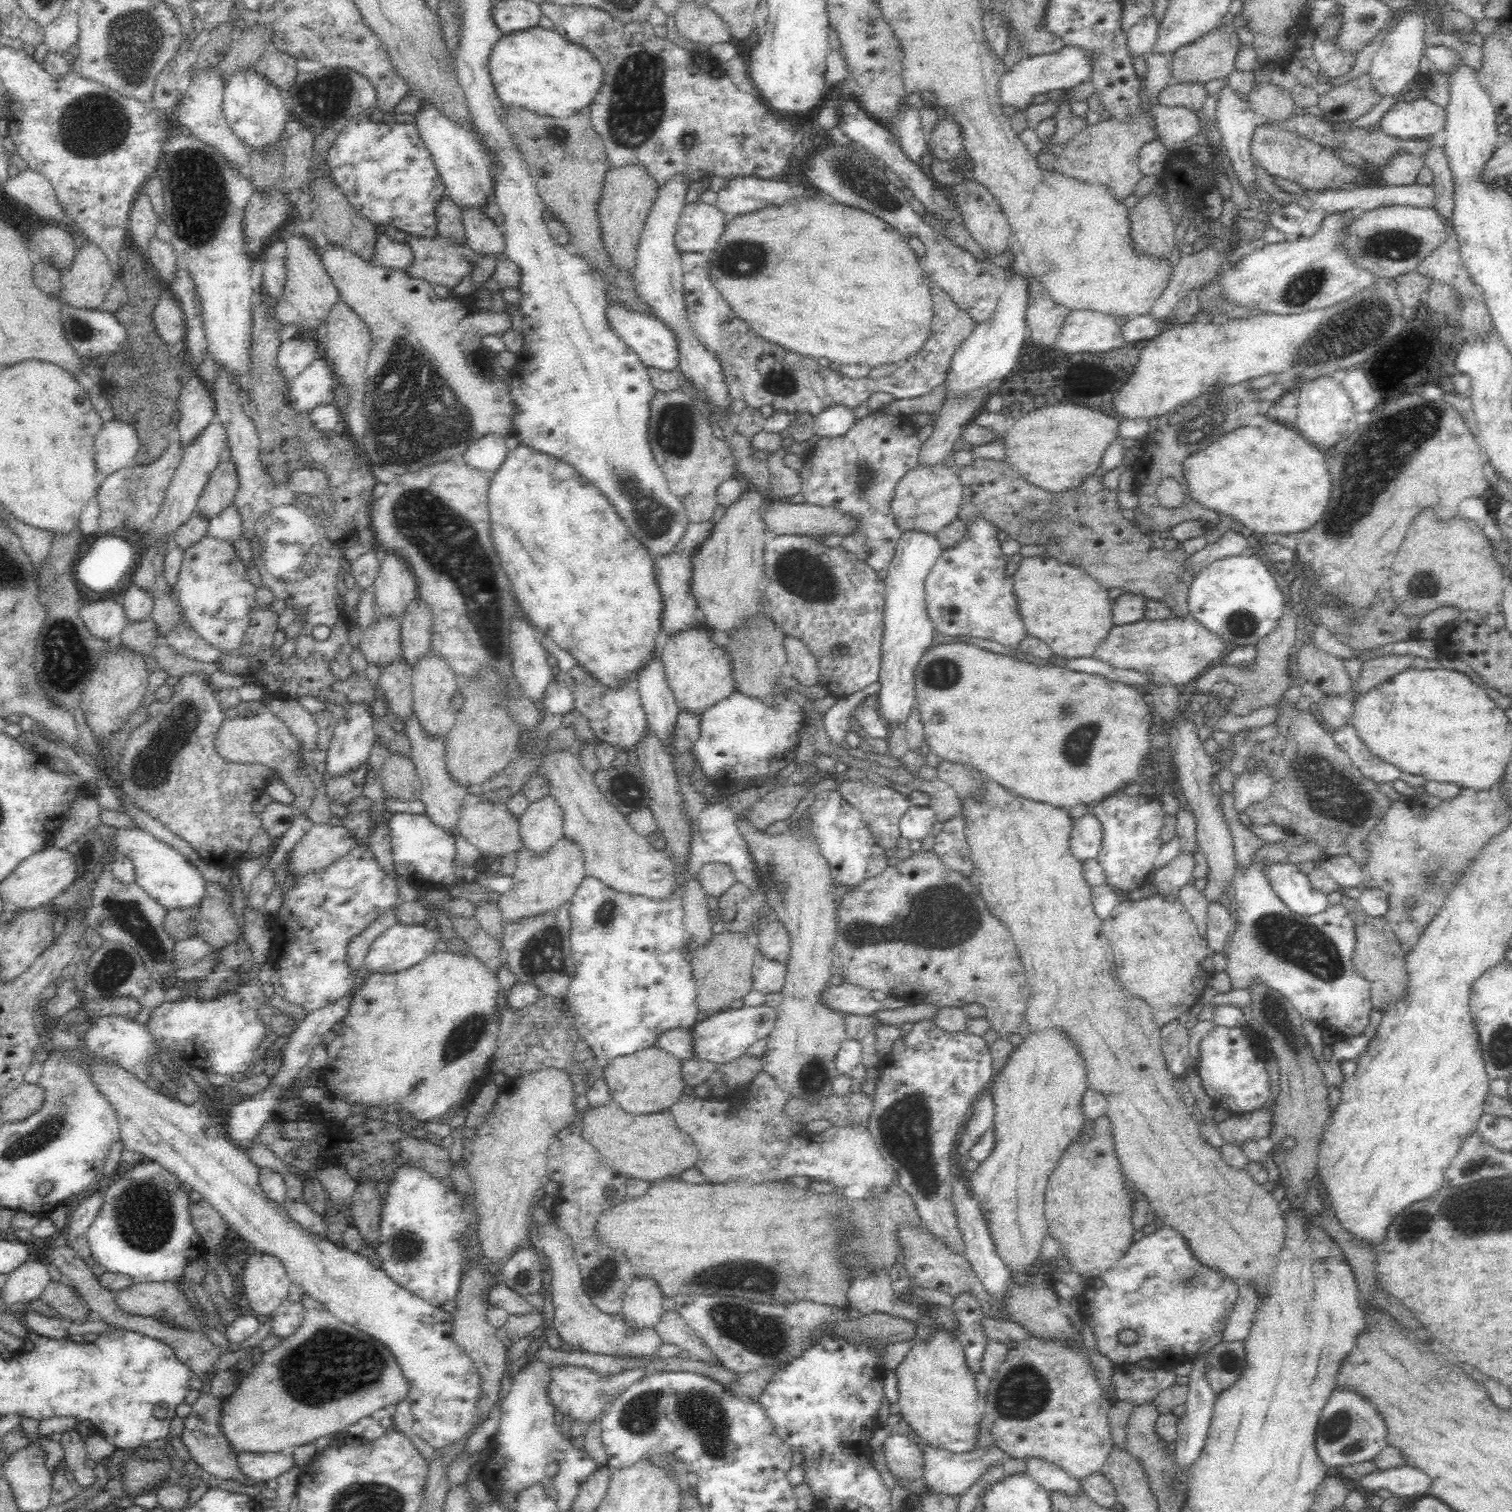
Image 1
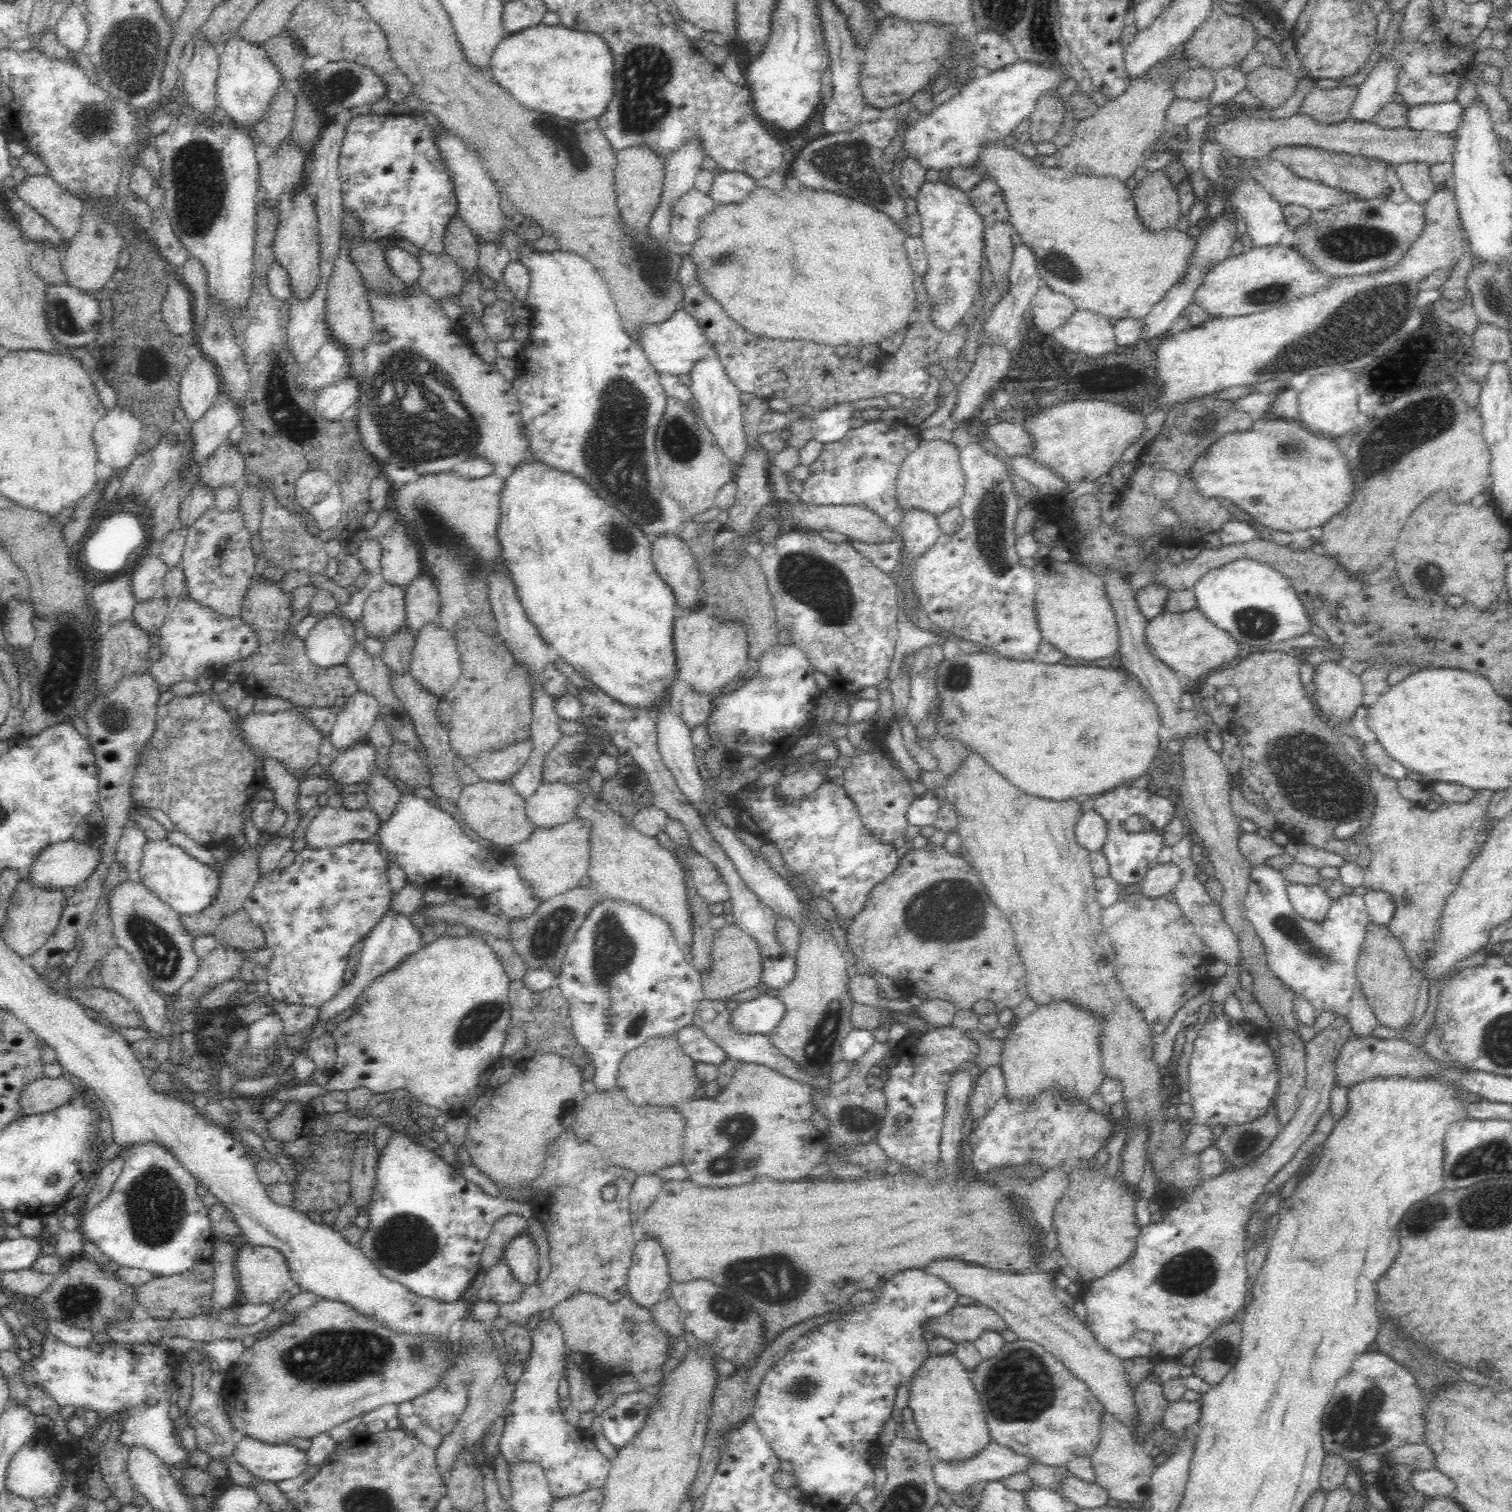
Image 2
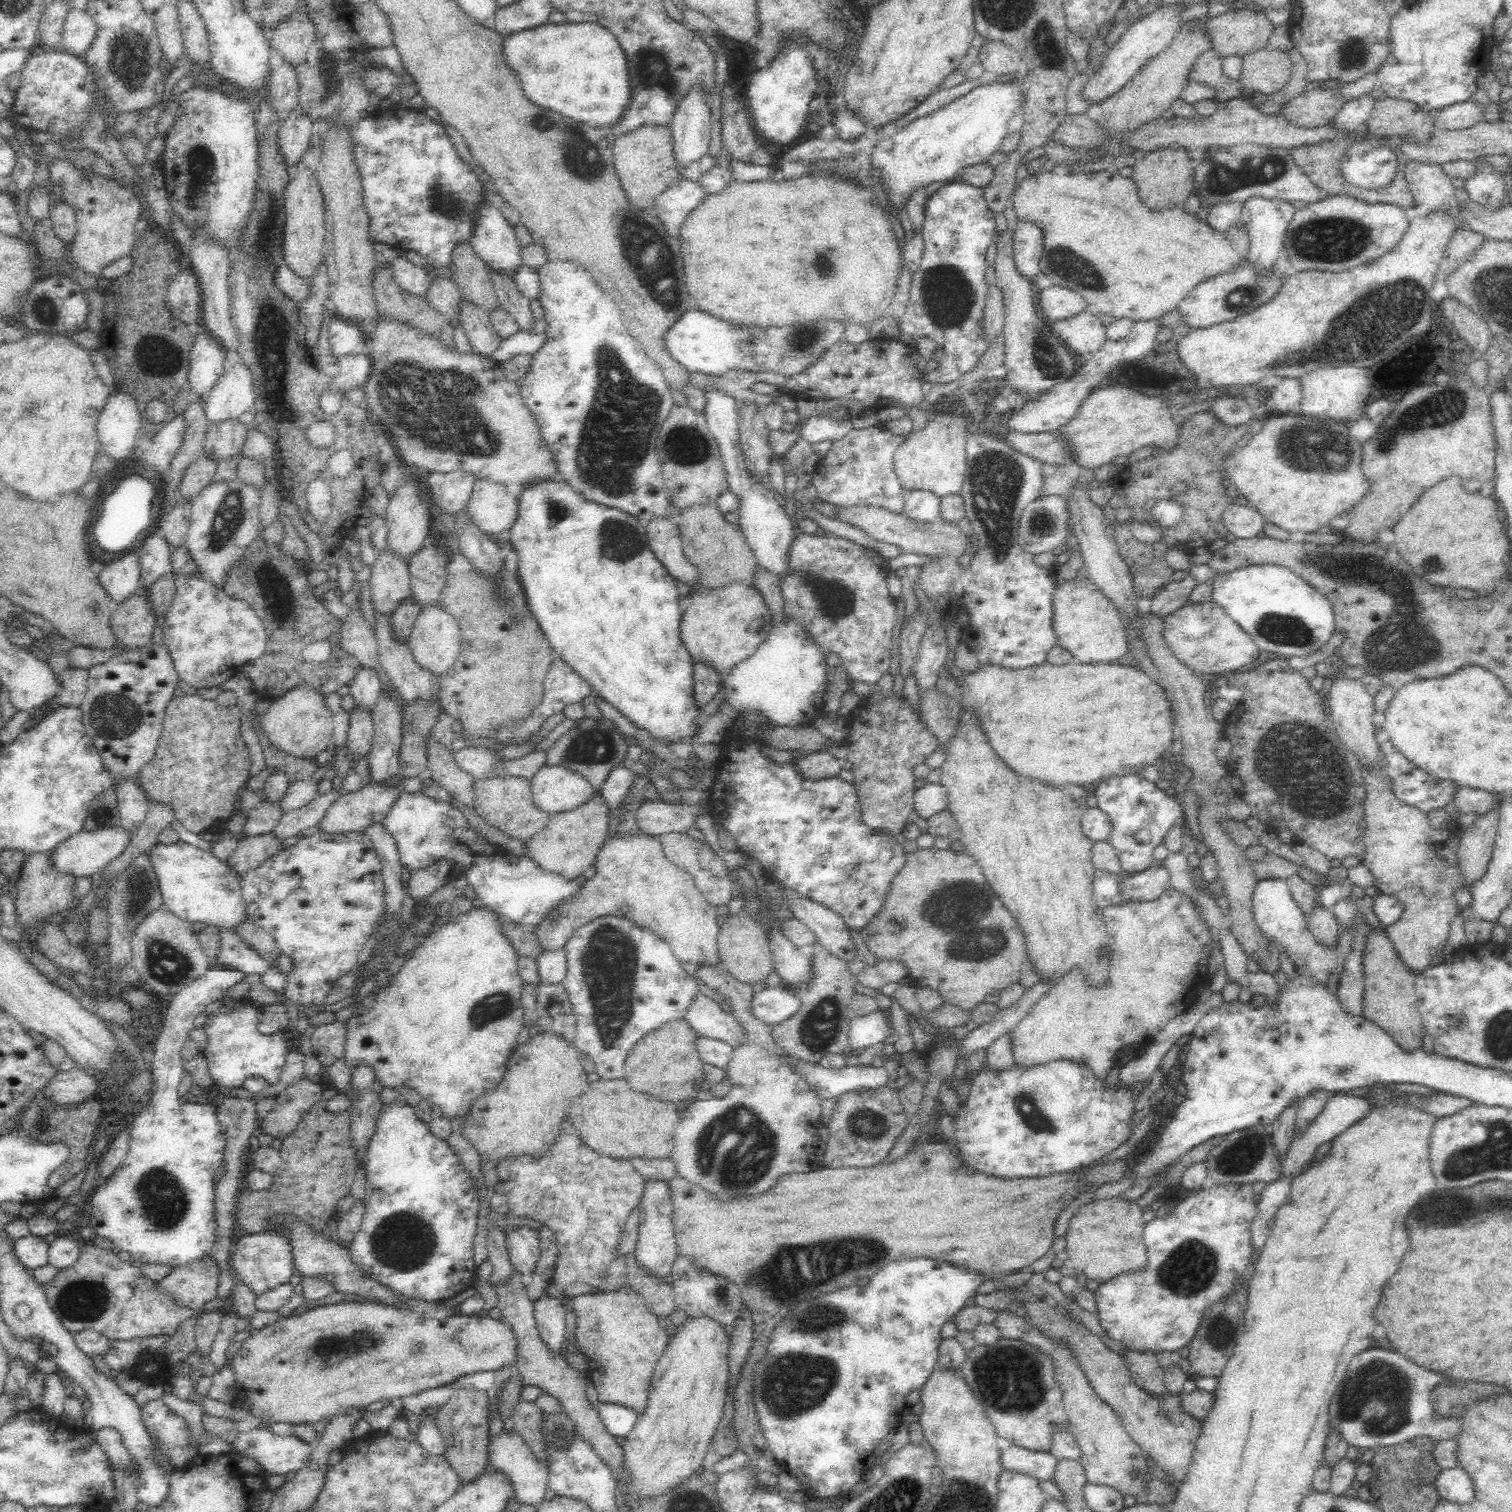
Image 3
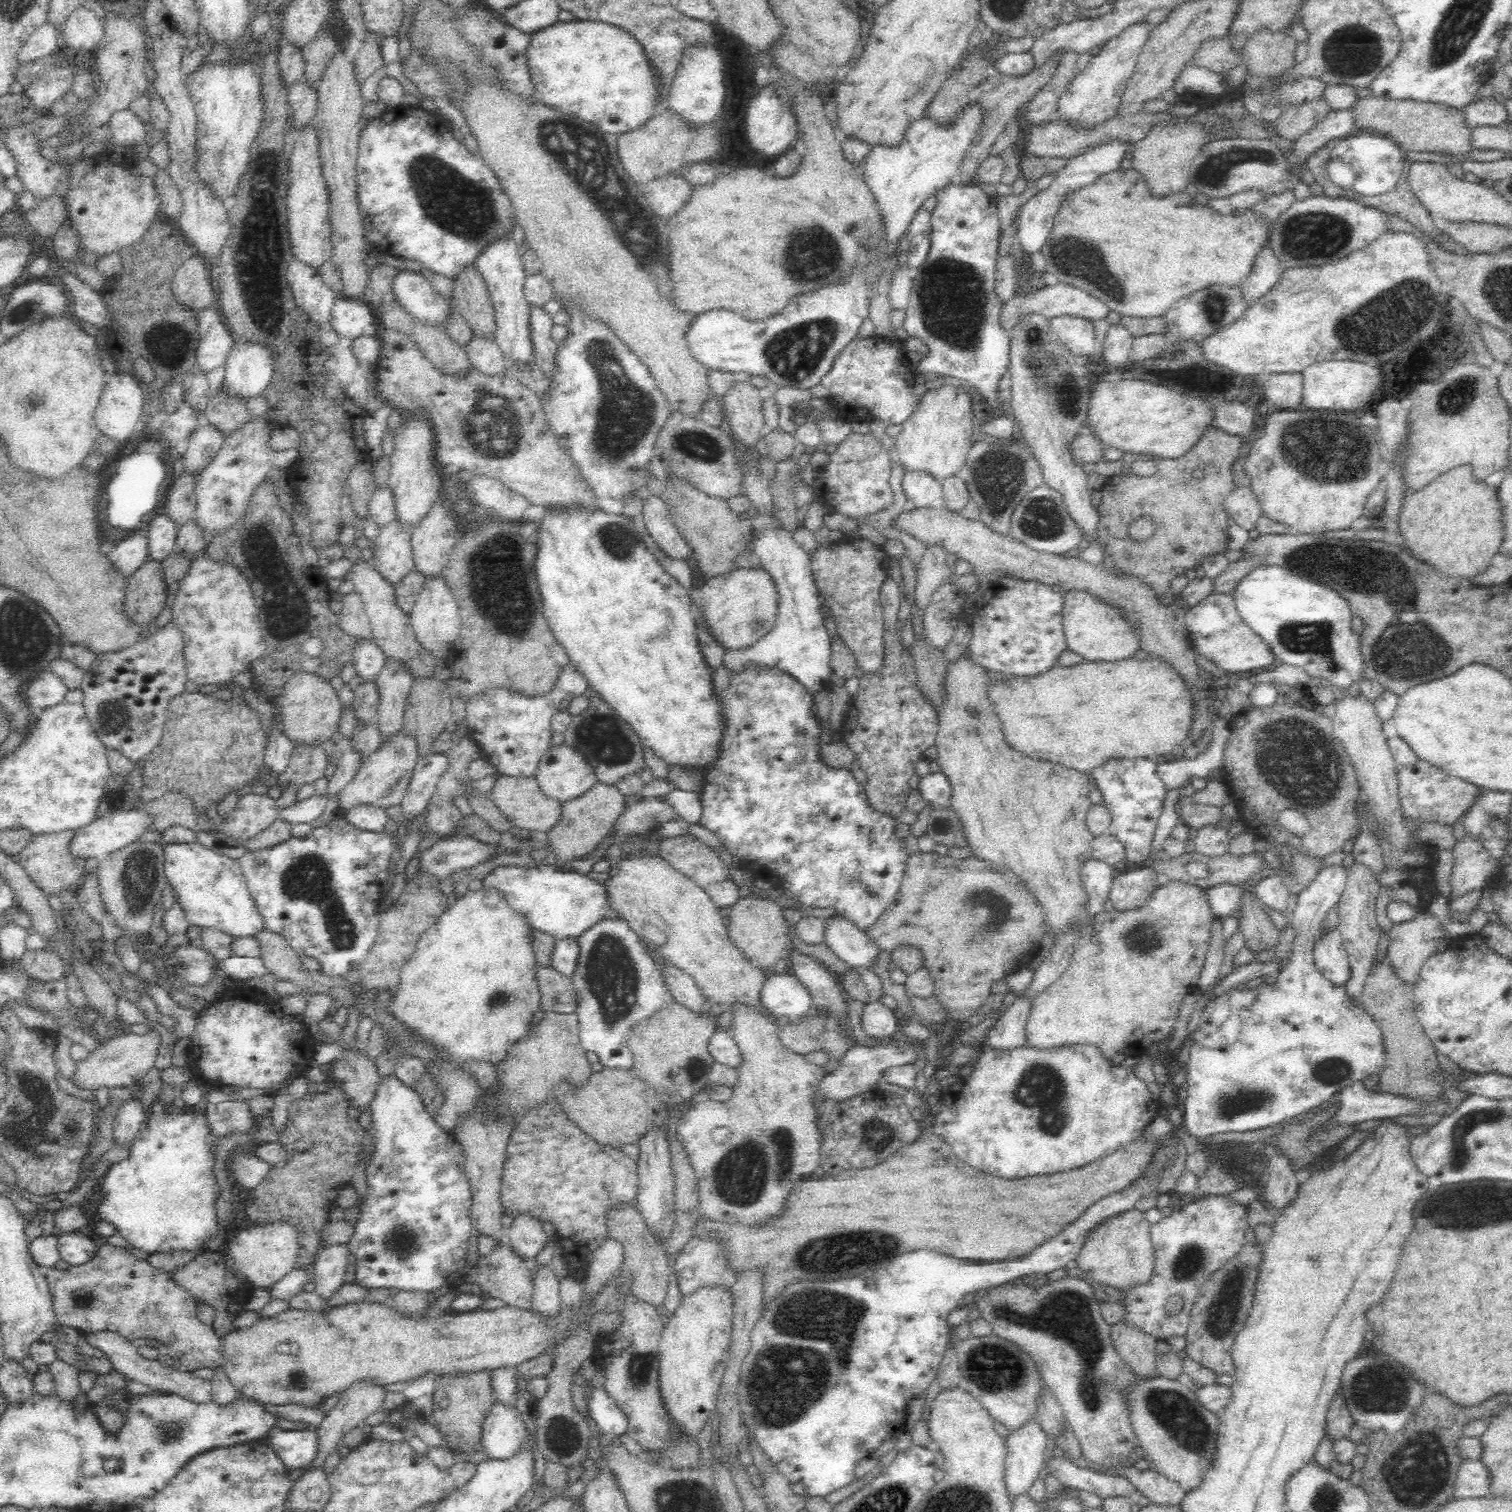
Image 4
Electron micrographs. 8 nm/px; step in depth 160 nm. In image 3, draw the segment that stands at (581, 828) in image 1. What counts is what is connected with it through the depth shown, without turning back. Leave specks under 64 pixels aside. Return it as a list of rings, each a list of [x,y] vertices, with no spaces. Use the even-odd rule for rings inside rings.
[[[617,833],[604,844],[594,866],[596,874],[590,881],[583,881],[579,896],[535,927],[544,950],[564,947],[575,928],[611,915],[648,929],[669,945],[680,963],[726,970],[717,945],[720,926],[716,907],[703,898],[690,874],[667,860],[659,838],[644,834],[622,837]]]

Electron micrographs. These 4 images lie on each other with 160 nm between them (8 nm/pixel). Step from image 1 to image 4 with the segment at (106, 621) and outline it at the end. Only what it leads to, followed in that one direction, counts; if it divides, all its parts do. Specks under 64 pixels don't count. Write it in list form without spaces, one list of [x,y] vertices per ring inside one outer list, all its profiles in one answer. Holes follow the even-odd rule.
[[[148,528],[144,530],[132,530],[122,540],[116,542],[116,546],[110,552],[110,558],[124,575],[129,576],[149,557],[148,556]]]

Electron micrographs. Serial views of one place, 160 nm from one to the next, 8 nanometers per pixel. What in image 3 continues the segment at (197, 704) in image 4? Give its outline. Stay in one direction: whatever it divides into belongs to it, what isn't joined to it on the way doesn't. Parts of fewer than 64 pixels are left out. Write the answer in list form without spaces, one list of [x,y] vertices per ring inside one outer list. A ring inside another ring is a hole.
[[[185,694],[172,699],[166,708],[164,728],[162,729],[154,756],[152,757],[152,760],[150,760],[148,764],[145,764],[138,772],[137,778],[140,781],[140,786],[144,789],[148,798],[156,802],[172,803],[172,807],[174,807],[174,811],[176,811],[176,820],[195,834],[206,831],[211,826],[214,826],[214,824],[223,824],[235,814],[236,810],[238,810],[236,798],[241,794],[242,789],[245,788],[245,785],[250,778],[249,769],[251,765],[250,748],[248,748],[248,744],[246,744],[244,738],[242,738],[242,719],[244,718],[246,718],[246,716],[244,716],[242,710],[240,710],[240,707],[238,707],[234,701],[231,701],[229,705],[225,706],[216,703],[215,699],[209,700],[208,698],[202,698],[202,696],[198,696],[198,694]]]

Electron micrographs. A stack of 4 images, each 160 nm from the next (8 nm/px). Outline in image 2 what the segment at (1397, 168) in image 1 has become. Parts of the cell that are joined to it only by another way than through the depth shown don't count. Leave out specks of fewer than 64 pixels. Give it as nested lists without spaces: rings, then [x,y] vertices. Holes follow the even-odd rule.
[[[1408,162],[1399,166],[1396,170],[1401,186],[1409,200],[1416,204],[1424,204],[1430,200],[1438,187],[1432,179],[1431,166],[1426,162]]]

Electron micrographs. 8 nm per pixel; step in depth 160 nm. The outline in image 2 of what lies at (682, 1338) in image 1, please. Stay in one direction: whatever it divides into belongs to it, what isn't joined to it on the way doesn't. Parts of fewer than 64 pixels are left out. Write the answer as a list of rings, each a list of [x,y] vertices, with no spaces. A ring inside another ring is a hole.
[[[665,1294],[649,1306],[653,1322],[658,1324],[670,1337],[684,1338],[685,1325],[678,1303]]]

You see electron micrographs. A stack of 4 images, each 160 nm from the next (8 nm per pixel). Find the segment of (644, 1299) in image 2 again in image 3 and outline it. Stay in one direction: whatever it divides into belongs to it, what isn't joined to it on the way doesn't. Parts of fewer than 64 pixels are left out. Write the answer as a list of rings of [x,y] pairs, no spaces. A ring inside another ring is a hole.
[[[646,1177],[643,1180],[643,1193],[639,1202],[639,1225],[636,1257],[638,1263],[652,1269],[665,1278],[671,1274],[674,1259],[677,1257],[678,1241],[674,1234],[674,1205],[672,1205],[672,1189],[668,1185],[668,1179],[660,1177]]]

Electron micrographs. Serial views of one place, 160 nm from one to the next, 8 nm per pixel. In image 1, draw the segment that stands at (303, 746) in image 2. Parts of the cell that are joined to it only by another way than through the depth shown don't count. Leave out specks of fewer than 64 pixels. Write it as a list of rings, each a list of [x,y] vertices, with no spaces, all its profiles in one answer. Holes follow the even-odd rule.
[[[262,700],[240,702],[235,707],[224,709],[224,724],[220,729],[215,746],[228,761],[239,763],[255,763],[269,766],[288,788],[294,791],[296,800],[290,804],[292,808],[307,814],[312,804],[314,789],[308,772],[306,762],[302,761],[302,740],[292,734],[286,721],[274,715],[263,706]]]

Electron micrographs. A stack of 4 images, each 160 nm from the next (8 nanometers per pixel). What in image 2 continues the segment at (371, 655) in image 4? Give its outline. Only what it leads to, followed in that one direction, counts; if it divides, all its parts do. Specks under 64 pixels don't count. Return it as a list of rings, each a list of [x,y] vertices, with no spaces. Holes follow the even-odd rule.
[[[356,689],[346,697],[342,707],[328,736],[333,744],[334,752],[368,735],[374,720],[379,715],[380,705],[372,693]]]

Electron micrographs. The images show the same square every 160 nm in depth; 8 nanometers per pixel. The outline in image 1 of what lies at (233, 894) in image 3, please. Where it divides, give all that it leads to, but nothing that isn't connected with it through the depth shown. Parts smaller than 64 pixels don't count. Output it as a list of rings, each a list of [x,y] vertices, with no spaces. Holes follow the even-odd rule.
[[[122,830],[117,833],[119,854],[130,856],[135,863],[135,882],[168,910],[183,910],[199,905],[205,898],[207,882],[187,857],[177,850],[156,839],[147,831]]]

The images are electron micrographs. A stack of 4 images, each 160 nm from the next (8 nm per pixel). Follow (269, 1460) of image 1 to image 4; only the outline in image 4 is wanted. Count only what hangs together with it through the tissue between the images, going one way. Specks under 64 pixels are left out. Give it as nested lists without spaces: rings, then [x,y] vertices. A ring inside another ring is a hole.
[[[315,1429],[272,1430],[266,1436],[288,1469],[312,1467],[319,1458],[319,1434]]]

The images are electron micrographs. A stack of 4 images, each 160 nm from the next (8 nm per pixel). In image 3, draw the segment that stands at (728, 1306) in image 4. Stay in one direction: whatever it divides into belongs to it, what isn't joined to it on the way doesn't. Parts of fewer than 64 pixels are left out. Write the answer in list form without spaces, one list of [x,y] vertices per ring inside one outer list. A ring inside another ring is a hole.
[[[696,1315],[696,1318],[695,1316],[692,1316],[692,1318],[680,1318],[679,1321],[676,1321],[676,1325],[678,1327],[676,1328],[676,1332],[668,1338],[668,1344],[666,1344],[664,1352],[662,1352],[660,1360],[658,1360],[658,1363],[656,1364],[656,1370],[651,1381],[651,1392],[646,1414],[639,1417],[632,1432],[627,1434],[626,1440],[622,1446],[624,1447],[624,1457],[626,1458],[627,1466],[632,1472],[632,1489],[634,1489],[636,1495],[657,1495],[658,1493],[663,1493],[666,1489],[669,1489],[686,1479],[694,1470],[698,1470],[701,1464],[703,1464],[703,1460],[709,1450],[709,1444],[712,1441],[712,1437],[715,1434],[718,1423],[724,1412],[724,1403],[727,1396],[727,1380],[729,1378],[728,1356],[730,1340],[727,1327],[722,1323],[717,1322],[711,1315]]]

